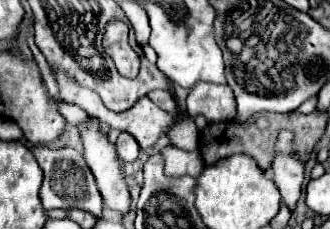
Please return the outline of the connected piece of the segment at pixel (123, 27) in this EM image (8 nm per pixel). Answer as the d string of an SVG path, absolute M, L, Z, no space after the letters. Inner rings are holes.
M113 20L107 24L105 30L105 50L111 54L119 74L125 78L137 78L137 66L139 66L139 56L137 52L129 46L129 28L125 22Z

